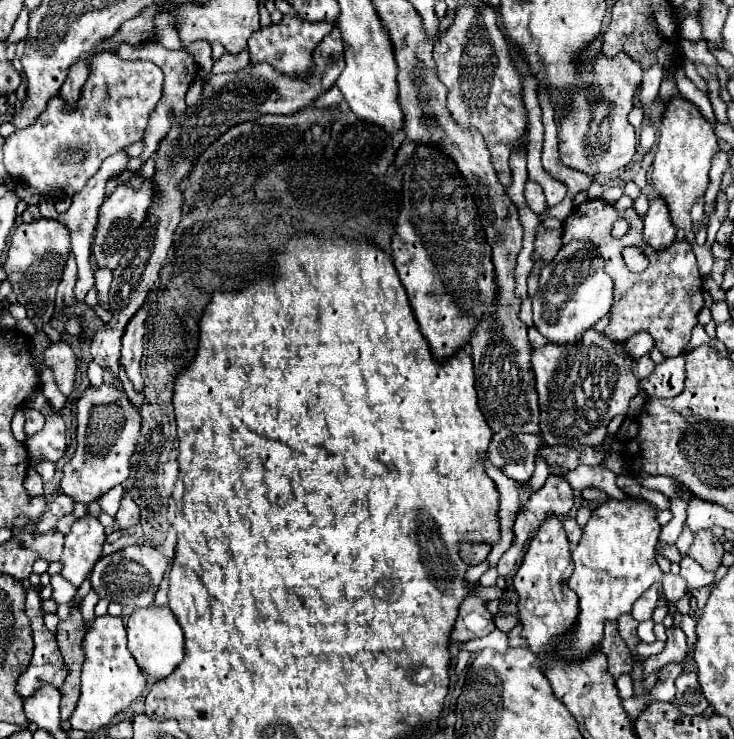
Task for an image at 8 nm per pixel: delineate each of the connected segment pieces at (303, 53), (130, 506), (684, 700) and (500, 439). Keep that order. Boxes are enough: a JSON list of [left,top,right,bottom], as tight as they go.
[[249,15,333,75],[117,495,139,529],[675,673,709,715],[489,431,543,481]]

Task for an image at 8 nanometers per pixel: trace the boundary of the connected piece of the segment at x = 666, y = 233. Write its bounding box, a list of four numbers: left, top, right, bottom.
[643,197,677,249]

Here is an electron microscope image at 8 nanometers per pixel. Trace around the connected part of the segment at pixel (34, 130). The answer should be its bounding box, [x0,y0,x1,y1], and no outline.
[3,55,163,199]

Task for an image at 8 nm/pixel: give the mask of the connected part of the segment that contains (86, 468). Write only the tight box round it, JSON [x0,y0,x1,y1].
[61,373,139,505]

